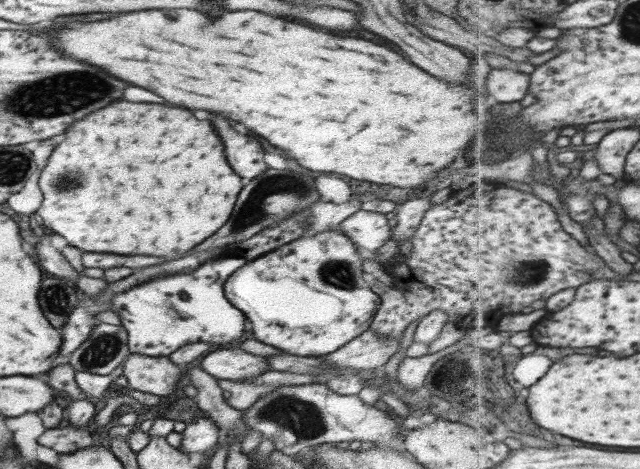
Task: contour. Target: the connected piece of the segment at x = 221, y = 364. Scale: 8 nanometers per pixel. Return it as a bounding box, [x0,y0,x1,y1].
[200,349,268,381]

